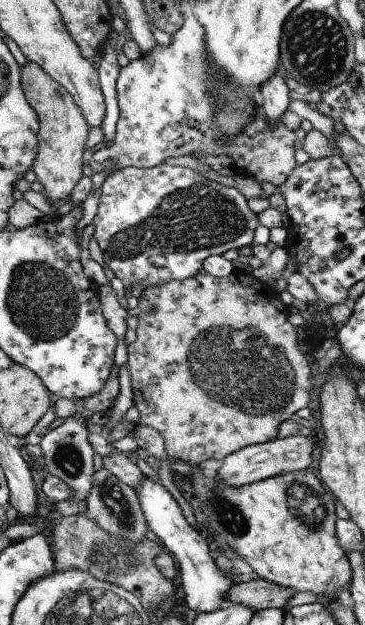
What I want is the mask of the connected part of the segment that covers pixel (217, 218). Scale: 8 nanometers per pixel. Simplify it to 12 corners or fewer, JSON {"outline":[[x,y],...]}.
{"outline":[[168,164],[107,176],[92,234],[139,294],[252,242],[232,187]]}

